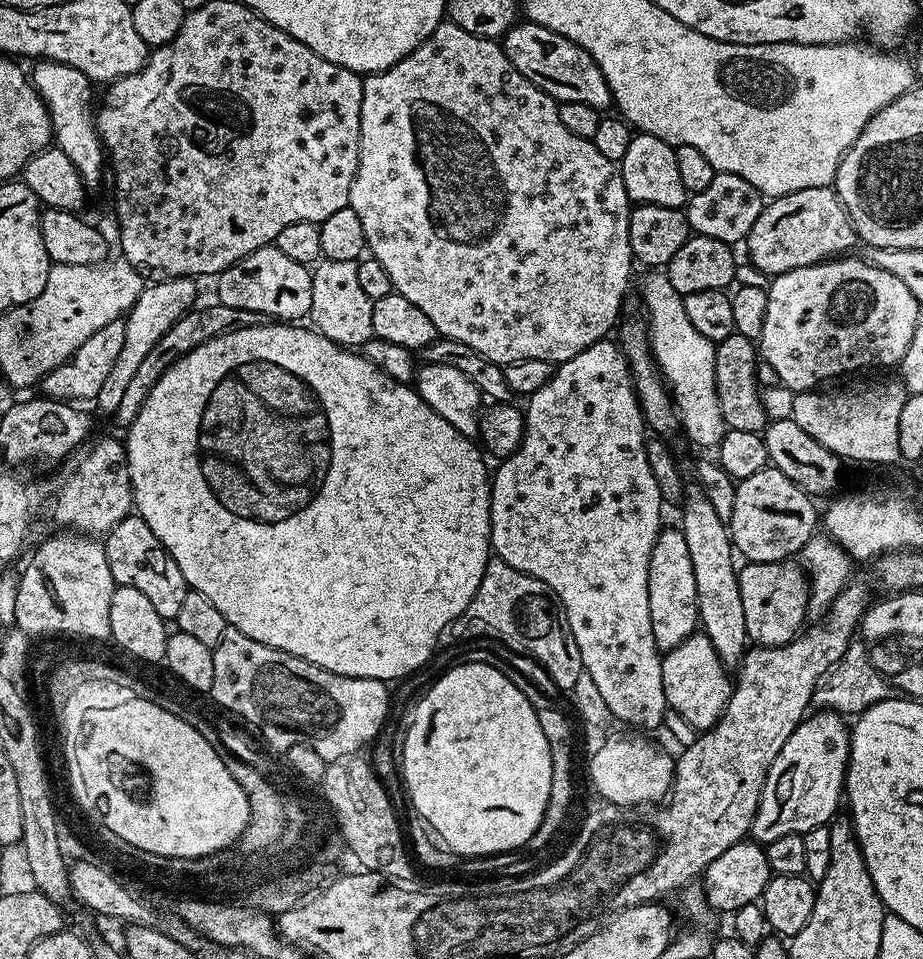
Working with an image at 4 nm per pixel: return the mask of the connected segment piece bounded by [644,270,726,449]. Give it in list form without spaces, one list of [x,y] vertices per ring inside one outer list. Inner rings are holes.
[[[652,270],[647,274],[649,276],[644,280],[644,308],[648,311],[646,327],[652,345],[652,357],[656,359],[656,367],[672,393],[682,432],[694,443],[715,449],[726,431],[714,382],[716,345],[710,338],[702,338],[702,334],[690,326],[684,298],[678,294],[678,290],[674,290],[674,286],[670,286],[667,274],[660,270]]]

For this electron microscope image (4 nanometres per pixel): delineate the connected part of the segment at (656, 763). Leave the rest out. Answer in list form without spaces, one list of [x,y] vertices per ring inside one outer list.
[[[620,728],[601,744],[588,764],[590,778],[603,801],[635,807],[637,804],[661,803],[670,793],[675,776],[675,759],[648,740],[645,733]]]

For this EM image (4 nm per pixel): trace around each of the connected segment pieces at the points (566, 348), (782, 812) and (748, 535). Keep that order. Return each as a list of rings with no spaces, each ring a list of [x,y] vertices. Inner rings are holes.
[[[451,22],[437,24],[428,39],[423,40],[409,56],[403,56],[393,68],[387,68],[384,72],[374,72],[365,75],[363,82],[358,170],[356,171],[354,182],[350,186],[348,207],[352,208],[354,214],[358,214],[358,219],[362,221],[362,230],[366,234],[366,242],[368,243],[367,251],[370,253],[371,259],[382,262],[382,267],[385,268],[386,274],[390,274],[390,282],[394,291],[402,294],[402,298],[410,298],[410,302],[414,302],[414,306],[418,306],[418,310],[422,310],[422,314],[426,314],[426,318],[430,318],[430,322],[434,322],[437,333],[443,339],[463,342],[466,346],[470,346],[470,350],[478,350],[478,354],[490,358],[490,362],[501,366],[522,362],[526,358],[542,358],[543,360],[552,361],[553,365],[559,366],[565,360],[574,358],[574,354],[578,354],[592,344],[605,339],[609,335],[608,331],[612,327],[613,331],[621,319],[621,317],[619,318],[620,307],[624,304],[624,295],[628,292],[628,279],[632,276],[632,264],[634,265],[632,247],[630,246],[630,230],[628,229],[630,201],[626,194],[626,186],[622,182],[622,174],[617,161],[606,158],[603,154],[598,154],[598,150],[593,146],[591,140],[578,138],[578,134],[570,134],[570,130],[566,130],[566,126],[562,126],[562,118],[558,118],[560,104],[550,94],[544,93],[534,82],[528,81],[526,77],[520,74],[496,40],[487,40],[481,36],[470,34],[466,30],[462,30],[462,26]]]
[[[816,710],[796,727],[790,738],[786,738],[786,746],[782,746],[778,758],[774,758],[766,774],[762,798],[758,802],[756,817],[752,819],[750,836],[757,844],[766,846],[774,842],[774,838],[782,838],[786,834],[803,834],[823,828],[837,815],[836,807],[839,804],[841,807],[846,792],[848,755],[852,741],[849,725],[844,723],[845,717],[839,712]]]
[[[765,466],[758,470],[758,474],[750,474],[750,478],[739,481],[734,494],[734,510],[730,521],[730,531],[732,534],[732,543],[735,551],[739,553],[745,561],[761,564],[770,562],[779,564],[795,557],[806,546],[808,539],[818,532],[818,508],[814,505],[813,497],[803,492],[782,470]]]

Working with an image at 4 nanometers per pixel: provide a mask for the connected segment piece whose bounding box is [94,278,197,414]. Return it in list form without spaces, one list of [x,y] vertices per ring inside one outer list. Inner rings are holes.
[[[185,278],[158,280],[144,287],[138,302],[134,302],[132,309],[126,313],[122,350],[118,350],[114,367],[111,368],[109,376],[103,380],[102,390],[98,390],[94,401],[95,407],[100,407],[108,414],[115,413],[116,409],[122,407],[122,394],[126,394],[126,386],[130,386],[134,373],[138,371],[138,366],[142,366],[146,354],[150,354],[158,338],[162,338],[162,334],[166,334],[166,330],[170,330],[170,326],[174,326],[174,322],[178,322],[178,318],[197,303],[196,284],[195,279]]]

